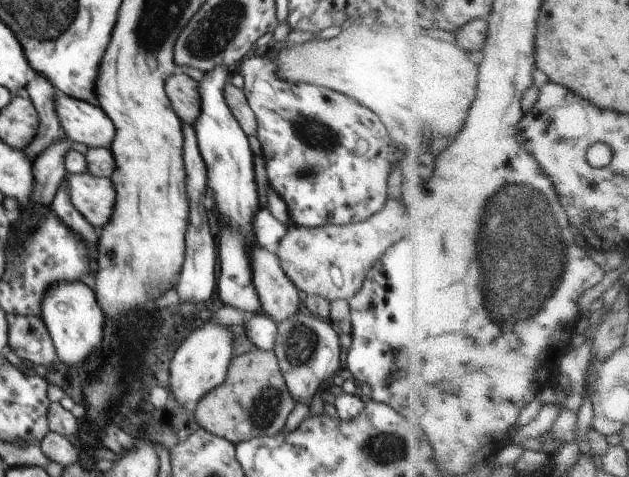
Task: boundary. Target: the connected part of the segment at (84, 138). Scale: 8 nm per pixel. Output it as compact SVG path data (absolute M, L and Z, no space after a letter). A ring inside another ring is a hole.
M55 97L55 111L66 138L89 148L109 147L115 137L115 125L97 105L75 97Z

